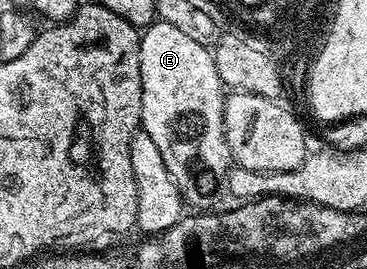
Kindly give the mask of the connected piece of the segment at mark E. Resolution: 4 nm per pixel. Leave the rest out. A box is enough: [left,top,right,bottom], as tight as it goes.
[137,19,233,205]

